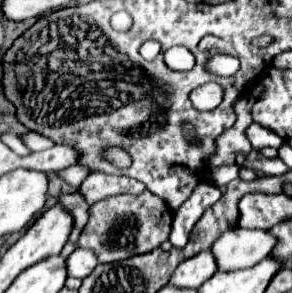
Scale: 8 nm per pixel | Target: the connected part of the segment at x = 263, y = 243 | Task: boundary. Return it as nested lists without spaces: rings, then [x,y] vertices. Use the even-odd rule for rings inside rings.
[[[236,226],[218,238],[210,252],[214,252],[214,260],[218,260],[218,272],[234,272],[264,260],[274,244],[274,236],[264,230],[246,230]]]

